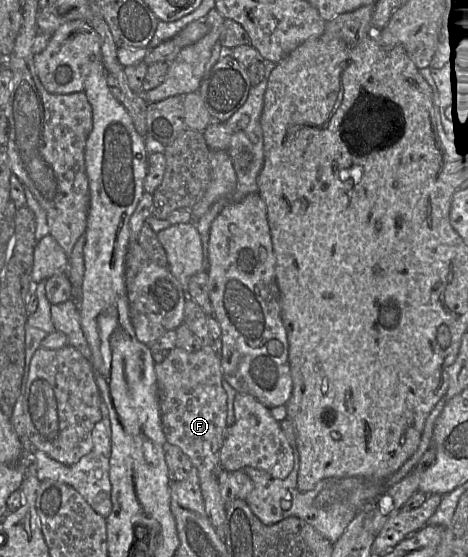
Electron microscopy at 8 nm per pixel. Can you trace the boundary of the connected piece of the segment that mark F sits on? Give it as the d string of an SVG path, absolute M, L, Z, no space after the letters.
M174 347L166 359L155 364L161 422L166 442L179 447L198 471L206 514L224 540L226 505L220 495L218 469L224 433L228 427L227 393L222 386L223 372L219 353L214 347L187 352Z

